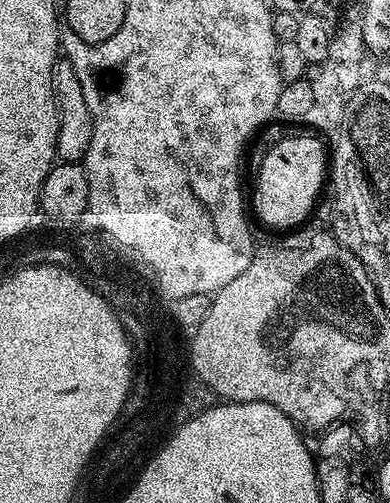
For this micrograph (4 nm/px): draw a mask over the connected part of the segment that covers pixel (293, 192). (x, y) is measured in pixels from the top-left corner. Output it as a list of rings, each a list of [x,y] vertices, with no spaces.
[[[289,133],[281,142],[265,150],[264,159],[255,167],[256,191],[250,194],[251,209],[252,206],[256,209],[257,216],[266,225],[283,232],[307,223],[304,221],[315,208],[320,189],[326,186],[325,143],[315,133],[304,133]]]

